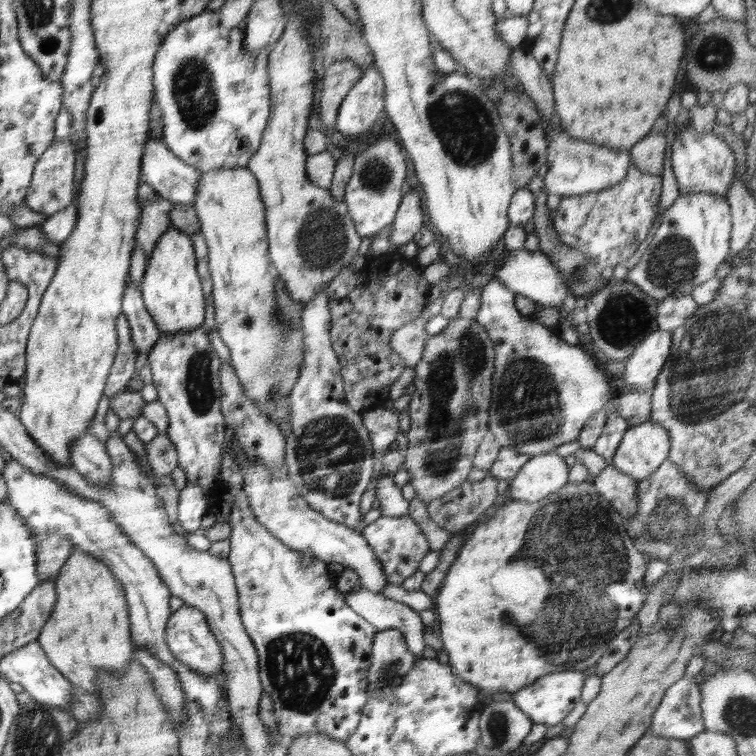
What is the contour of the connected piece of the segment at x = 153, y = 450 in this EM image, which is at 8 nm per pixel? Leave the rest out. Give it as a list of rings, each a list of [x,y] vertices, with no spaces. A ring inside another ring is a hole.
[[[159,434],[152,441],[145,443],[146,460],[154,475],[171,475],[176,467],[177,450],[167,434]]]

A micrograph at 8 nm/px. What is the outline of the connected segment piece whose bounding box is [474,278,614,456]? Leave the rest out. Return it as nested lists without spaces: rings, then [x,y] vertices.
[[[492,278],[482,287],[480,309],[474,318],[478,324],[484,326],[484,330],[486,330],[490,340],[493,342],[495,350],[495,371],[492,375],[491,404],[489,407],[489,430],[492,432],[492,435],[495,436],[495,440],[500,443],[501,447],[515,447],[516,450],[527,452],[532,456],[540,455],[542,452],[552,453],[552,450],[560,446],[560,443],[577,440],[588,418],[593,416],[598,410],[613,408],[614,403],[608,391],[608,388],[610,388],[610,375],[612,373],[607,373],[598,368],[596,361],[586,355],[578,344],[570,345],[566,343],[566,341],[560,338],[556,329],[520,314],[520,311],[516,309],[516,305],[514,305],[514,298],[516,298],[514,291],[510,290],[510,288],[506,287],[506,285],[502,284],[498,279]]]

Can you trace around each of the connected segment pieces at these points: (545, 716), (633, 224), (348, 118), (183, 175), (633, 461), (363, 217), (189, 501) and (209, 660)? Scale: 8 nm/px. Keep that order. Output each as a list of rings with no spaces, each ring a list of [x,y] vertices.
[[[574,670],[548,674],[535,680],[532,686],[526,686],[524,690],[512,693],[512,701],[532,719],[532,722],[551,727],[562,722],[575,704],[581,701],[581,690],[585,680],[584,672]]]
[[[630,164],[626,178],[611,188],[562,197],[553,219],[554,229],[562,243],[582,251],[600,269],[614,268],[626,262],[648,236],[659,214],[662,186],[662,174],[648,174]]]
[[[374,65],[368,66],[340,105],[335,122],[338,132],[348,138],[368,132],[380,118],[384,101],[383,75]]]
[[[148,136],[146,145],[144,145],[144,153],[142,153],[142,164],[140,165],[141,183],[150,184],[161,200],[171,203],[194,204],[198,179],[200,179],[198,169],[186,164],[181,158],[170,152],[163,139]]]
[[[651,420],[630,426],[611,464],[637,481],[650,477],[668,459],[671,447],[668,432]]]
[[[390,138],[378,140],[364,152],[356,154],[352,176],[346,184],[342,203],[347,204],[350,218],[361,237],[375,236],[378,231],[394,221],[403,198],[402,184],[406,180],[405,155],[402,146]]]
[[[187,482],[185,488],[179,491],[177,504],[178,522],[188,533],[201,529],[201,520],[207,513],[208,496],[204,488]]]
[[[182,605],[172,612],[166,625],[166,640],[172,656],[192,673],[202,677],[217,677],[224,667],[224,653],[208,627],[204,613],[193,606]]]

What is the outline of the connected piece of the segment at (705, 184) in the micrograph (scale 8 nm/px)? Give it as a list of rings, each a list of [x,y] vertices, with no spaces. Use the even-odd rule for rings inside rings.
[[[684,128],[676,136],[672,146],[671,165],[680,193],[712,194],[726,200],[727,193],[729,192],[728,188],[732,186],[732,180],[736,176],[736,158],[734,157],[734,152],[724,139],[714,135],[712,132],[698,134],[692,128]]]

